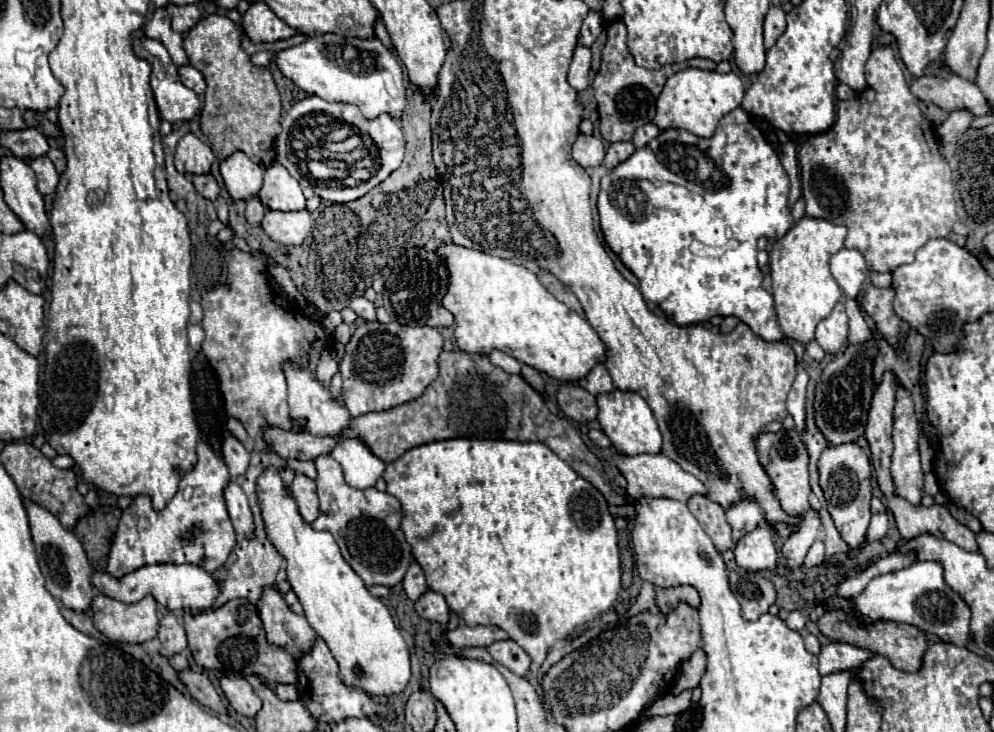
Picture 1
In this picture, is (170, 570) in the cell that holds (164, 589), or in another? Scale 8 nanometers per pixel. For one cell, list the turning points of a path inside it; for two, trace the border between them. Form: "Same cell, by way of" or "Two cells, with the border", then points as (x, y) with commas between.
Same cell, by way of (170, 580)

